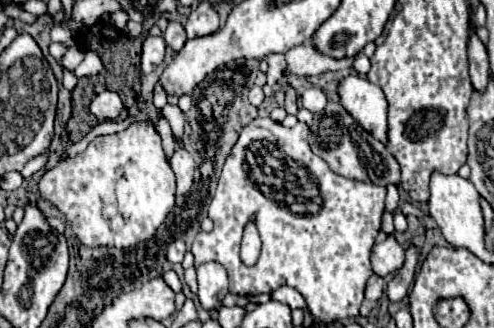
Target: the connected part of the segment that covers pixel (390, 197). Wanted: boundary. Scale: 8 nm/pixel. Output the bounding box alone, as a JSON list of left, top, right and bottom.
[385,184,399,212]

